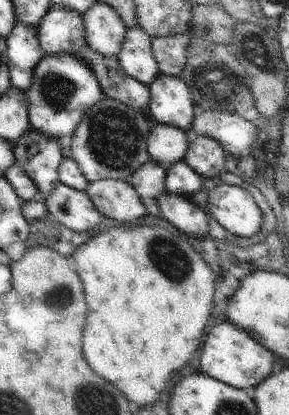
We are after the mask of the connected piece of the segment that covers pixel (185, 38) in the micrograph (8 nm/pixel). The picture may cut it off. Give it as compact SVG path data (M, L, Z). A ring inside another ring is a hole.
M183 32L175 36L152 38L152 51L160 72L178 77L187 64L187 49L192 42L192 33Z

